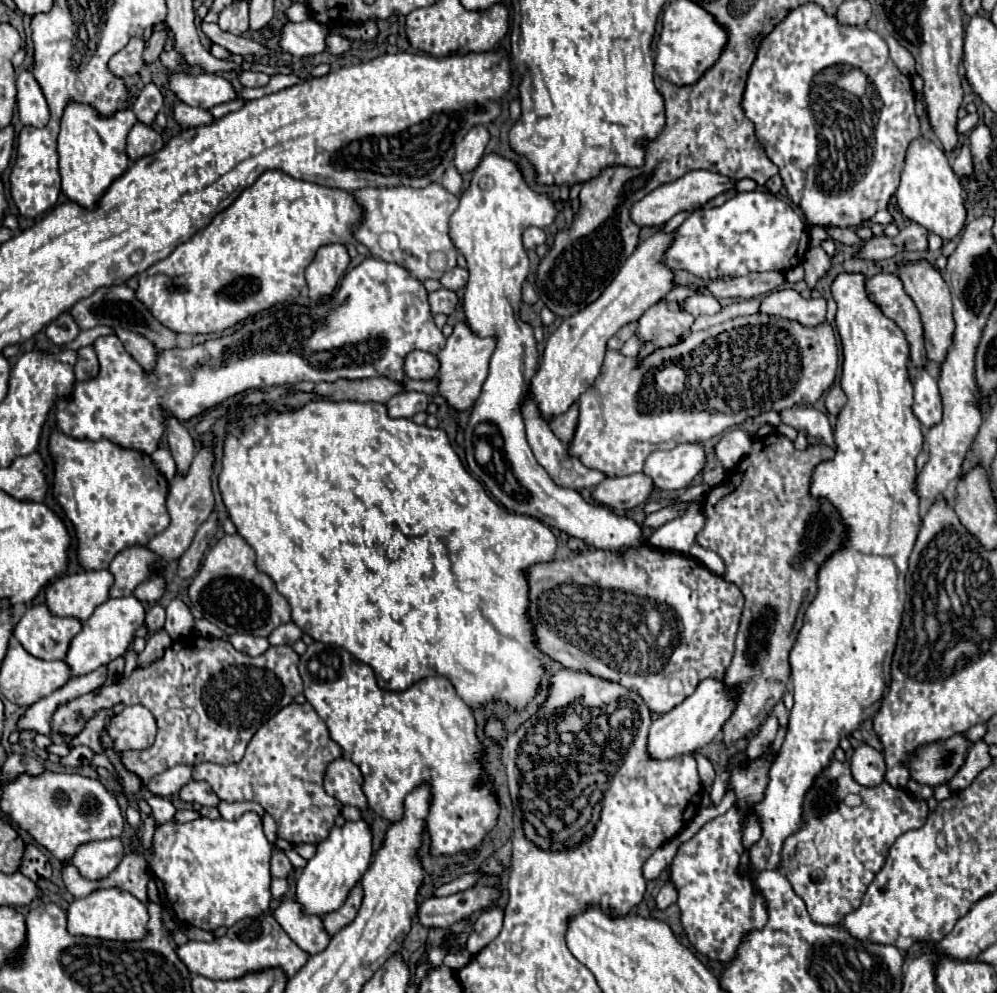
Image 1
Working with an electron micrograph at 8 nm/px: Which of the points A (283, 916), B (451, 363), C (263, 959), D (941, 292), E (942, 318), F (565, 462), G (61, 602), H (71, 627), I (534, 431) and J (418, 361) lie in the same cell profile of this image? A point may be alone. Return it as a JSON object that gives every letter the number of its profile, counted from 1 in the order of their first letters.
{"A":1,"B":2,"C":3,"D":4,"E":4,"F":5,"G":6,"H":7,"I":5,"J":8}

